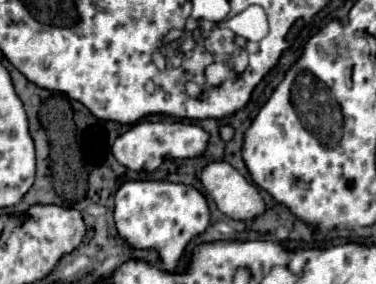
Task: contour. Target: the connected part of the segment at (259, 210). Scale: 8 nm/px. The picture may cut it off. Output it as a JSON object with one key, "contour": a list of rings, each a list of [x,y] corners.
{"contour":[[[226,162],[208,164],[200,180],[218,204],[218,210],[232,220],[254,220],[266,212],[264,200],[254,184]]]}

